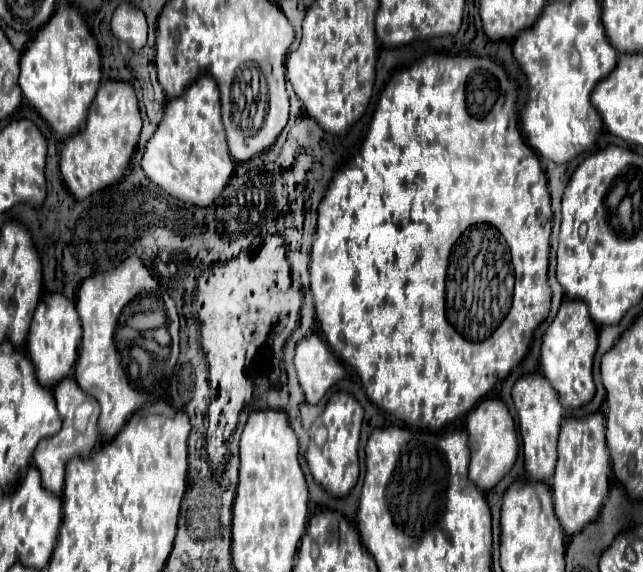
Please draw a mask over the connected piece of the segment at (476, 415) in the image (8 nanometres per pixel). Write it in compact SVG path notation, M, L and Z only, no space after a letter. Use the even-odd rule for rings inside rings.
M485 398L467 414L467 432L469 432L469 450L471 450L471 464L469 464L469 480L473 480L481 490L493 488L513 466L517 458L517 436L515 424L507 410L507 406L499 398Z

